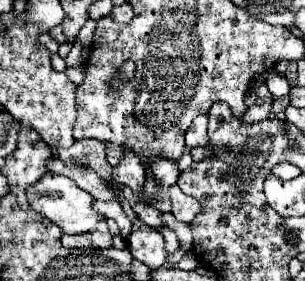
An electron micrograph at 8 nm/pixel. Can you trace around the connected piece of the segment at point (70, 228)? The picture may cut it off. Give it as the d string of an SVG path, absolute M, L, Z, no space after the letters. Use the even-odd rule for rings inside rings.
M47 174L43 176L37 184L27 188L27 198L29 204L35 212L47 216L51 222L55 222L65 234L85 234L85 232L95 232L97 230L97 222L105 220L105 216L97 210L93 210L93 196L89 192L85 192L83 188L79 188L71 178L67 176L59 176L59 174ZM43 192L59 192L61 196L43 196Z

